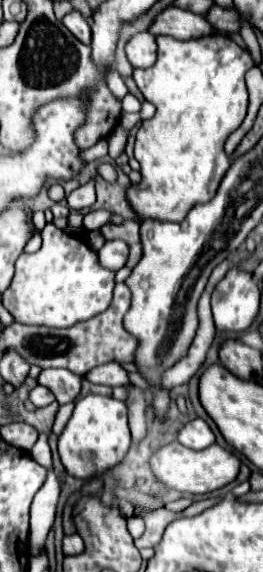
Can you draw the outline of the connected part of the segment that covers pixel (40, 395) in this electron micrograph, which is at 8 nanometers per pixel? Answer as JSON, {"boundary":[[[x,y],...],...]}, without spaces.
{"boundary":[[[36,385],[30,393],[30,401],[36,405],[36,407],[46,407],[54,401],[54,393],[48,389],[48,387],[42,387],[42,385]]]}

